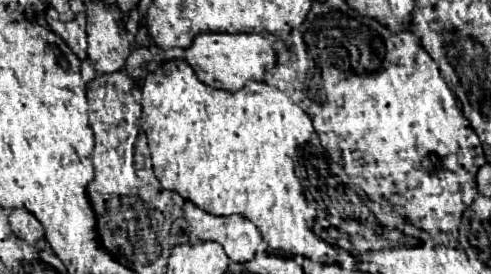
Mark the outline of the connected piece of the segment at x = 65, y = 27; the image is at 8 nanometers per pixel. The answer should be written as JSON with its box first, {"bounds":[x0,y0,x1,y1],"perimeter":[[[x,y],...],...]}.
{"bounds":[46,19,88,57],"perimeter":[[[46,19],[46,25],[52,27],[60,37],[64,37],[68,41],[68,45],[78,53],[78,57],[86,57],[88,55],[88,33],[86,33],[86,27],[76,21],[76,19],[68,19],[64,23],[52,23],[50,19]]]}

